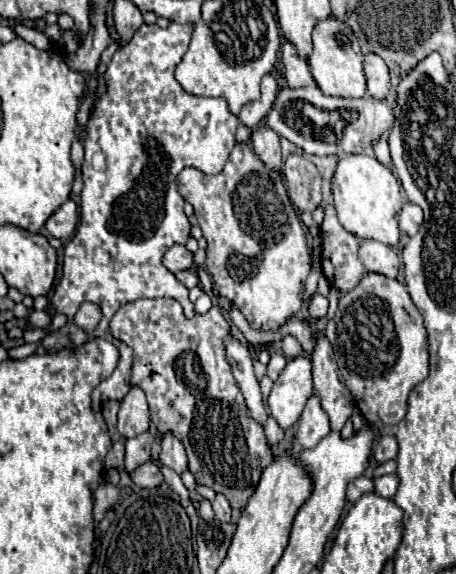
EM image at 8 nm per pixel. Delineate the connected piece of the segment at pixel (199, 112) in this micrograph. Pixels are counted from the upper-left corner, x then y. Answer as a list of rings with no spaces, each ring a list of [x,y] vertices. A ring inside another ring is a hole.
[[[172,22],[168,28],[160,28],[158,24],[142,24],[132,40],[122,46],[114,58],[110,60],[104,80],[106,94],[96,102],[94,116],[88,122],[88,136],[84,140],[84,190],[80,196],[80,222],[76,234],[64,246],[62,268],[64,274],[54,288],[50,304],[54,310],[62,312],[68,322],[64,332],[74,346],[82,346],[92,338],[104,338],[112,342],[120,350],[120,362],[110,378],[102,380],[94,390],[94,410],[100,410],[100,404],[106,400],[122,400],[130,390],[130,374],[132,374],[132,348],[122,344],[110,334],[108,322],[112,314],[126,302],[140,298],[174,298],[182,304],[184,316],[192,318],[194,304],[188,298],[188,288],[176,280],[176,276],[162,264],[162,256],[174,244],[186,244],[190,238],[190,222],[184,214],[184,198],[178,194],[176,176],[182,168],[194,166],[204,174],[218,174],[234,144],[236,144],[236,128],[240,124],[238,116],[228,110],[226,100],[222,98],[206,98],[188,94],[174,78],[174,68],[186,54],[190,44],[192,24],[176,24]],[[98,154],[104,156],[104,166],[96,164]],[[82,302],[98,304],[102,310],[102,320],[92,334],[86,334],[74,324],[74,314]]]

